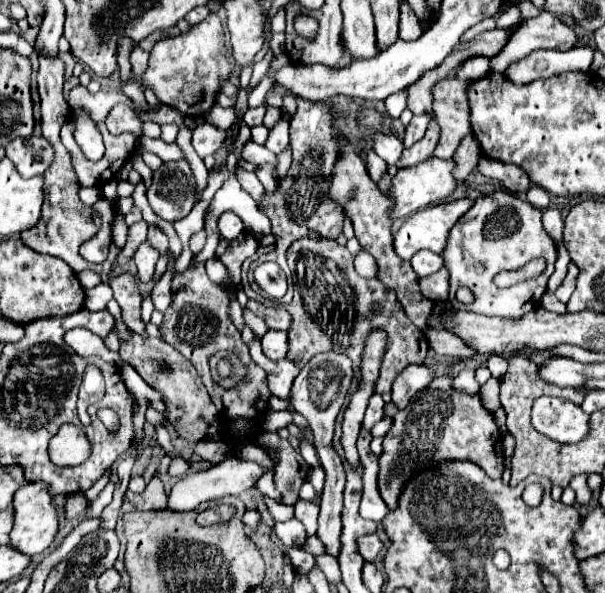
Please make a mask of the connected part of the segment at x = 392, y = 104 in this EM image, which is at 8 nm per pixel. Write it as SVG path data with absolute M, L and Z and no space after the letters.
M406 89L390 95L390 97L384 101L384 103L386 103L386 115L388 115L390 119L398 119L400 113L406 109L406 101L408 101L408 91L406 91Z

